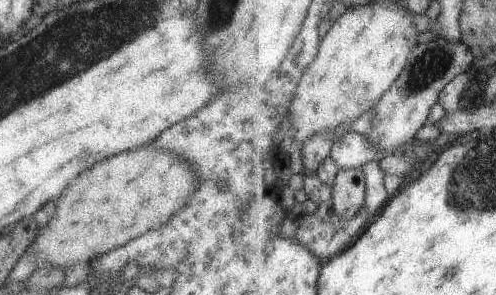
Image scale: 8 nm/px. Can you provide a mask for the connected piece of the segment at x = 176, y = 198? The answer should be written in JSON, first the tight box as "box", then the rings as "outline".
{"box":[26,148,194,270],"outline":[[[138,148],[110,156],[106,160],[95,162],[76,180],[67,184],[63,194],[54,200],[54,214],[50,216],[48,224],[44,228],[37,228],[36,238],[32,240],[32,244],[28,244],[26,252],[33,255],[35,269],[40,268],[42,264],[58,266],[63,270],[74,264],[84,264],[164,224],[174,212],[178,212],[178,208],[182,208],[192,190],[194,170],[190,168],[190,164],[182,162],[168,150],[162,152],[156,148]]]}

